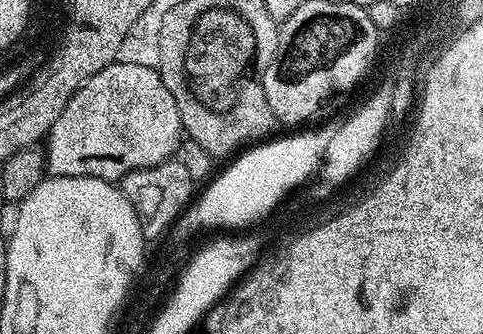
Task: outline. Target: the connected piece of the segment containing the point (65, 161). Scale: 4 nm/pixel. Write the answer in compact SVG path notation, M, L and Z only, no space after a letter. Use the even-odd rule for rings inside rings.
M117 60L110 63L106 68L102 68L102 72L94 72L94 76L90 76L85 80L76 89L74 96L70 96L66 108L62 108L62 116L58 116L58 120L54 120L54 124L48 129L46 139L46 147L48 146L48 150L46 149L46 170L49 175L57 178L100 178L104 182L115 184L120 179L124 179L131 170L150 168L154 164L162 164L169 161L177 153L181 141L182 127L180 117L178 116L178 104L174 104L174 96L170 96L170 88L166 88L166 84L160 79L159 69L155 65L143 66L140 62Z

